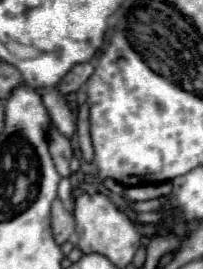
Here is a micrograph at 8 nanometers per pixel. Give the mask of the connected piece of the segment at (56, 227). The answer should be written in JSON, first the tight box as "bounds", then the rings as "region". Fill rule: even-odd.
{"bounds":[52,200,74,246],"region":[[[60,200],[52,204],[52,232],[58,246],[62,246],[74,232],[74,216],[64,210],[64,204]]]}

